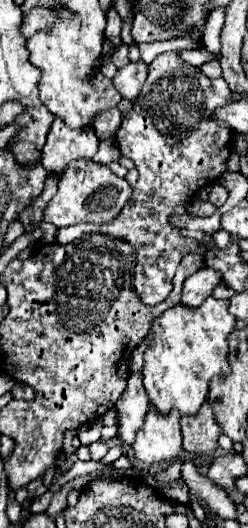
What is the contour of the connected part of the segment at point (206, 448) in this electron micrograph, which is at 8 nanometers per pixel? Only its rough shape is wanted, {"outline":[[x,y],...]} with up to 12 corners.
{"outline":[[208,402],[182,416],[186,452],[216,452],[222,430]]}

